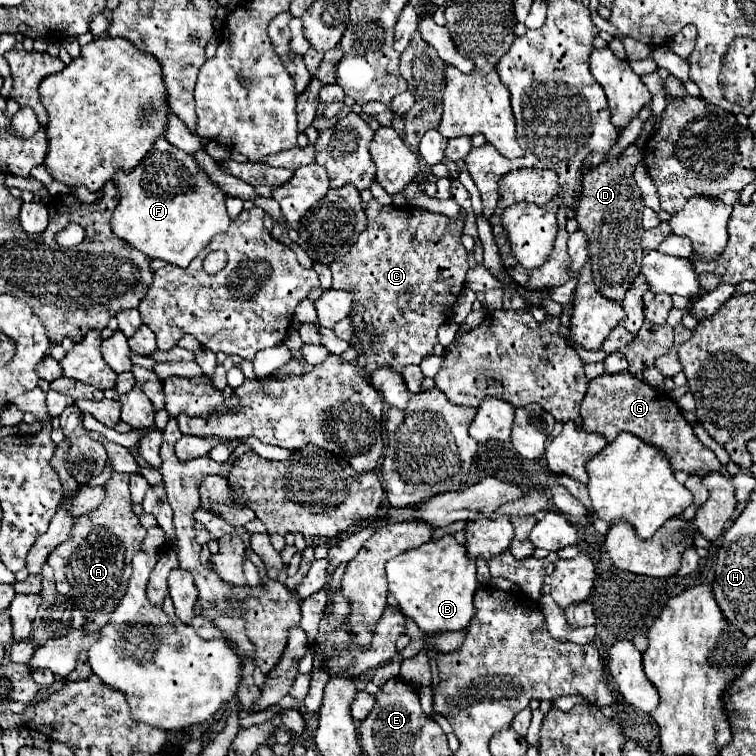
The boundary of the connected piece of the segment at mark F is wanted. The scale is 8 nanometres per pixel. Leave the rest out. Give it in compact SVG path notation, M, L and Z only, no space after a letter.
M163 135L131 173L115 173L113 183L119 191L119 205L113 211L111 229L149 259L187 267L215 235L229 229L225 193L209 181L189 153L167 143Z

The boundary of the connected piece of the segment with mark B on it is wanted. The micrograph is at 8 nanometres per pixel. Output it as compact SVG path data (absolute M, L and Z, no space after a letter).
M445 535L389 559L387 581L401 613L413 619L423 633L463 631L475 615L473 595L479 587L475 577L475 561L467 557L465 547L459 545L453 535Z

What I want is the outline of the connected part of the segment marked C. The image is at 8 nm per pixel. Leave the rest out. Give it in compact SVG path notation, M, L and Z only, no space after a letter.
M375 199L363 203L363 211L367 215L365 231L359 235L349 253L335 259L329 267L333 273L333 287L345 291L349 289L355 295L351 309L355 339L351 347L357 351L357 367L361 375L369 377L377 369L401 369L407 363L421 363L423 357L433 353L437 329L451 319L451 309L463 291L469 263L467 251L461 243L463 219L459 217L451 219L445 215L427 213L425 209L413 205L383 207Z

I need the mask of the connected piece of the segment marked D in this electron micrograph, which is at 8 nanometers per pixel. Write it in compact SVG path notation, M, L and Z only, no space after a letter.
M631 145L623 157L615 157L611 161L603 161L595 169L589 169L583 179L581 179L581 191L579 191L579 201L575 205L575 221L579 223L579 231L585 233L587 237L587 251L591 259L591 271L593 271L593 283L597 285L599 293L611 301L623 301L627 289L631 287L633 279L641 273L641 259L643 259L643 249L641 249L641 237L643 237L643 199L641 191L633 179L633 171L641 161L641 150Z

